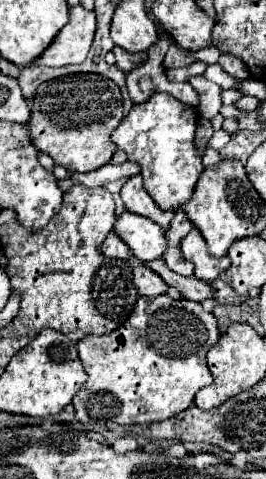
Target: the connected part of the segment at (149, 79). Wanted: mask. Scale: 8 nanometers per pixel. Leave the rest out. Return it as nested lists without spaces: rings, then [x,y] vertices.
[[[159,39],[147,53],[149,59],[147,63],[143,63],[141,67],[133,69],[127,75],[127,89],[129,89],[129,97],[133,103],[145,103],[149,101],[151,95],[165,91],[171,93],[173,97],[177,97],[183,103],[189,103],[193,107],[199,105],[197,99],[197,91],[195,91],[195,99],[193,99],[193,89],[189,87],[189,83],[171,83],[165,77],[165,69],[163,69],[163,57],[169,49],[169,39]]]

